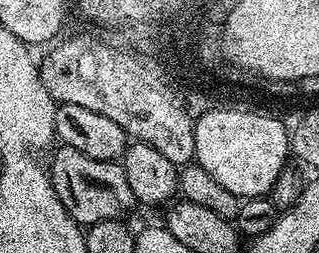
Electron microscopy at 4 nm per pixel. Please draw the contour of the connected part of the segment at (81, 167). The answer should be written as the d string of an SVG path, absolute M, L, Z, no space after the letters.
M68 144L56 147L50 160L49 175L53 190L57 198L61 198L61 206L65 206L67 213L81 226L123 220L126 212L136 207L137 201L133 190L129 190L122 163L89 158L89 154L81 154L81 150L73 150L73 146Z

